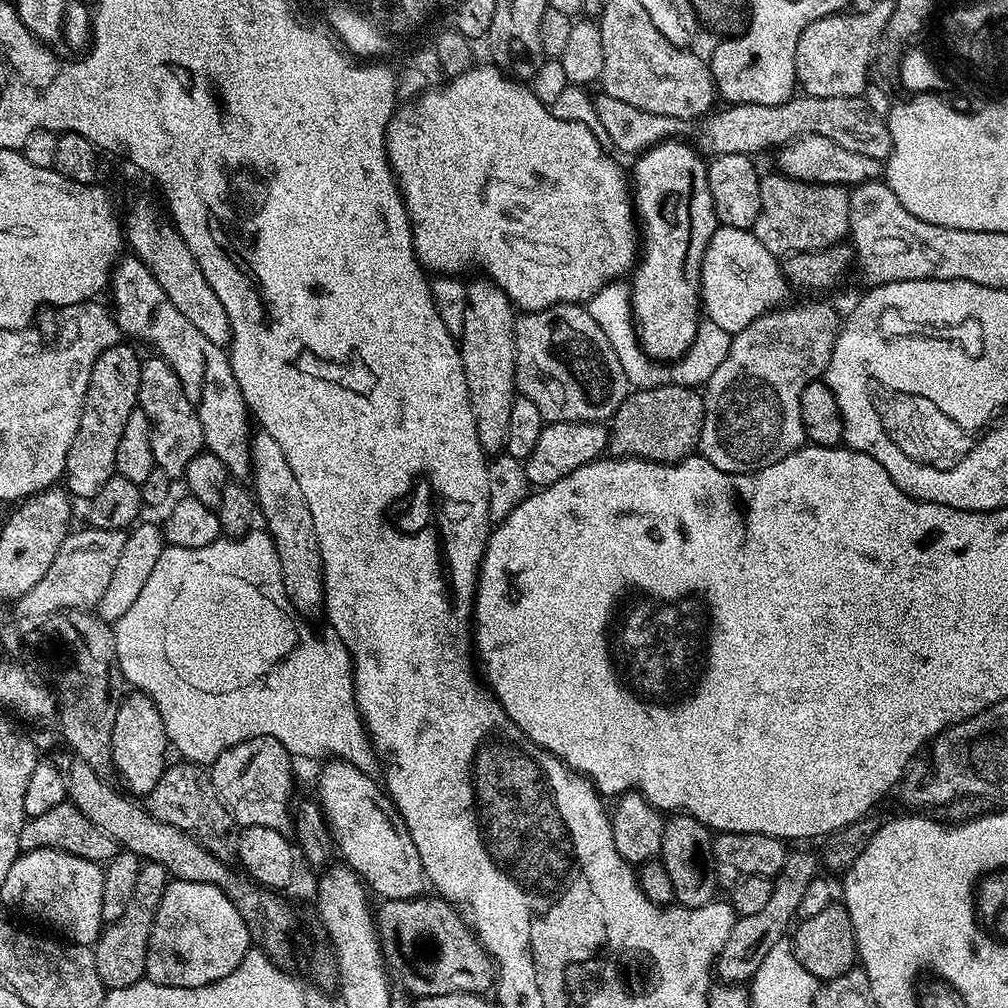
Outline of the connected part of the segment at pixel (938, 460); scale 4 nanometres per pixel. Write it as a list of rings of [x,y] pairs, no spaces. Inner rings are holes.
[[[870,379],[866,384],[867,396],[871,400],[871,406],[877,419],[881,419],[883,429],[902,450],[914,462],[925,464],[931,468],[950,468],[955,460],[956,453],[968,442],[968,430],[966,427],[958,427],[955,420],[948,417],[943,410],[938,410],[935,402],[922,394],[914,394],[913,391],[894,390],[894,386]]]

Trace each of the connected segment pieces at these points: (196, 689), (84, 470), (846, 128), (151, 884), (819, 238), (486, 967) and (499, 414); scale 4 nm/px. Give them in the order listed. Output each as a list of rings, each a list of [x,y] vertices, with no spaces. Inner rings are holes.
[[[257,530],[239,538],[221,538],[210,542],[210,546],[197,548],[166,546],[158,562],[154,562],[154,571],[150,574],[150,579],[146,581],[146,586],[142,586],[142,594],[138,594],[134,606],[130,606],[130,610],[126,610],[126,614],[122,614],[122,618],[118,618],[114,626],[118,666],[133,689],[145,692],[156,703],[158,714],[162,714],[162,722],[166,726],[168,743],[175,751],[177,748],[184,755],[181,757],[185,761],[201,766],[211,766],[224,751],[235,744],[241,744],[259,736],[269,736],[280,740],[282,746],[286,746],[289,756],[293,758],[299,758],[299,756],[339,758],[345,760],[347,764],[353,764],[362,772],[375,773],[378,768],[376,751],[372,749],[372,742],[368,739],[368,729],[364,727],[364,719],[360,716],[359,706],[356,705],[352,681],[352,656],[344,649],[342,640],[337,640],[332,634],[328,634],[325,640],[319,640],[315,630],[308,624],[311,623],[294,611],[284,592],[278,550],[267,531]]]
[[[121,342],[110,346],[106,350],[102,350],[102,354],[98,354],[98,362],[94,362],[94,370],[90,374],[90,386],[86,390],[86,398],[84,399],[84,409],[82,410],[82,418],[78,426],[78,434],[74,434],[74,442],[70,446],[70,454],[66,454],[66,488],[73,497],[81,496],[84,502],[91,501],[94,494],[98,494],[98,490],[102,490],[102,486],[106,486],[106,482],[111,476],[116,475],[116,455],[118,454],[118,442],[122,438],[122,430],[126,427],[126,418],[130,418],[130,414],[138,406],[138,382],[140,381],[140,365],[142,356],[139,356],[133,345],[128,342]]]
[[[603,94],[595,97],[595,105],[598,119],[601,122],[603,135],[607,143],[617,148],[620,152],[625,152],[629,158],[635,158],[642,152],[660,144],[663,140],[674,140],[677,138],[687,138],[694,145],[701,157],[711,158],[722,154],[742,154],[752,156],[760,152],[763,148],[768,148],[771,144],[783,146],[790,140],[795,140],[797,136],[821,136],[830,138],[830,142],[838,142],[838,146],[846,146],[846,150],[854,150],[858,154],[866,154],[866,158],[874,158],[881,162],[887,160],[892,149],[892,139],[888,129],[888,121],[883,115],[880,116],[867,104],[863,95],[852,97],[830,97],[818,98],[817,96],[805,96],[803,94],[793,95],[785,99],[783,104],[734,104],[721,107],[703,118],[697,119],[695,123],[682,118],[670,118],[666,114],[650,114],[650,110],[638,110],[638,106],[630,106],[630,102],[618,102],[618,98],[610,98]]]
[[[145,863],[138,874],[138,882],[132,891],[130,902],[126,906],[126,914],[118,918],[118,922],[107,925],[96,939],[94,951],[98,978],[102,978],[105,989],[134,986],[145,979],[144,967],[150,942],[150,930],[154,926],[154,914],[158,914],[158,902],[162,902],[162,894],[169,882],[168,869],[160,864]]]
[[[781,173],[760,179],[762,204],[752,229],[758,242],[778,258],[824,250],[841,243],[849,235],[849,189],[842,184],[807,184]]]
[[[421,894],[414,900],[381,899],[379,903],[374,917],[380,949],[405,993],[416,998],[455,992],[484,994],[493,987],[492,958],[457,905],[435,894]]]
[[[479,278],[468,284],[468,309],[462,334],[458,337],[462,370],[466,374],[466,386],[470,394],[470,406],[474,410],[474,426],[478,426],[478,442],[485,454],[504,452],[506,426],[510,426],[510,406],[514,406],[518,389],[516,386],[516,320],[514,305],[508,295],[493,280]]]

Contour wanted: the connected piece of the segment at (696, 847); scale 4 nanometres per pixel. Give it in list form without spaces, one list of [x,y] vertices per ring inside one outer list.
[[[672,814],[664,821],[662,830],[662,846],[659,860],[666,866],[666,874],[670,874],[670,882],[674,885],[675,903],[681,908],[697,908],[713,903],[712,896],[718,889],[710,867],[713,833],[698,818],[683,814]]]

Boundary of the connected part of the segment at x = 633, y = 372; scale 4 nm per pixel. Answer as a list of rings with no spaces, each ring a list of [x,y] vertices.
[[[613,282],[606,285],[598,294],[587,301],[588,313],[602,326],[602,334],[610,338],[610,346],[614,346],[614,354],[618,354],[618,362],[622,362],[622,370],[626,374],[629,385],[633,389],[656,388],[659,384],[681,384],[687,388],[699,389],[708,383],[708,379],[722,366],[726,354],[732,345],[732,336],[726,330],[714,326],[710,319],[701,319],[696,337],[684,351],[679,360],[672,363],[657,362],[640,347],[636,334],[636,326],[632,319],[632,297],[623,283]]]

